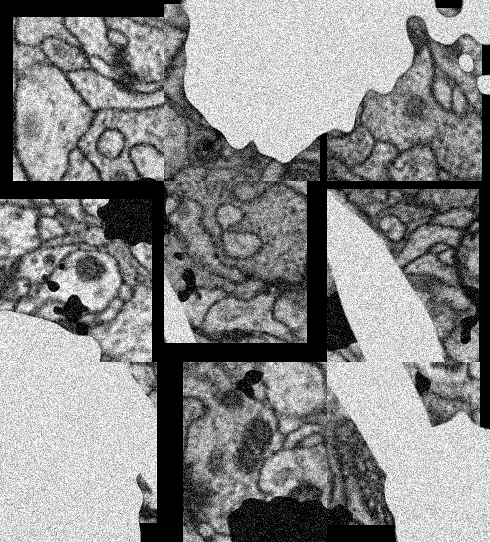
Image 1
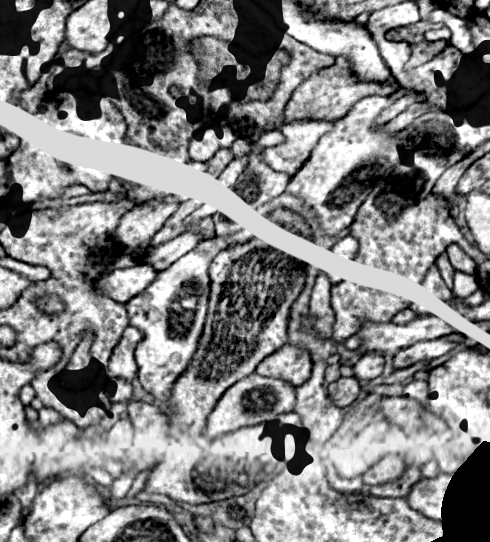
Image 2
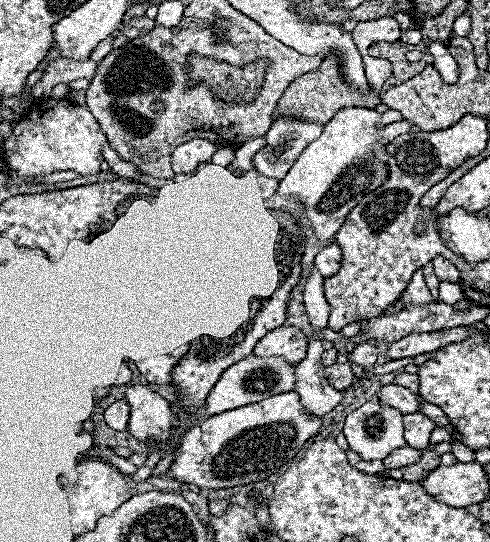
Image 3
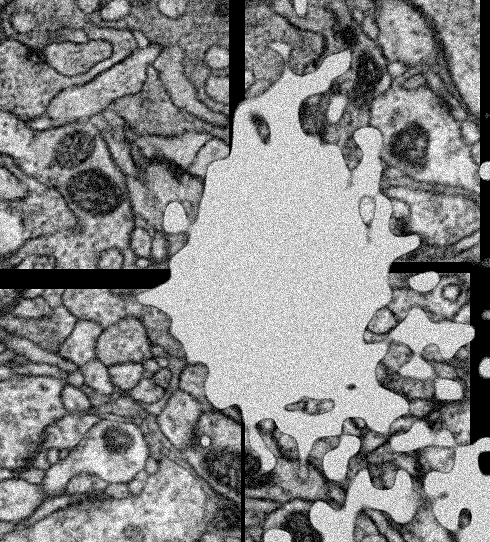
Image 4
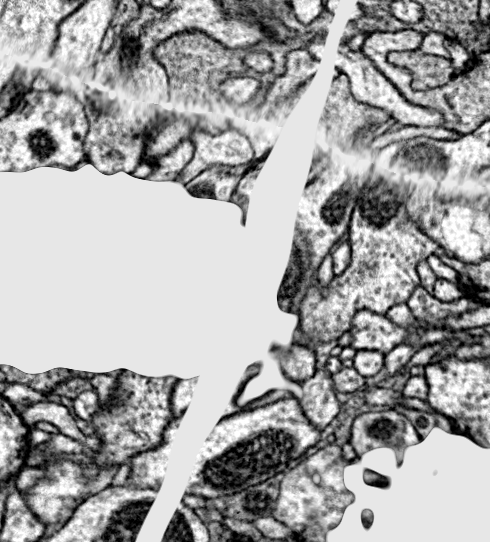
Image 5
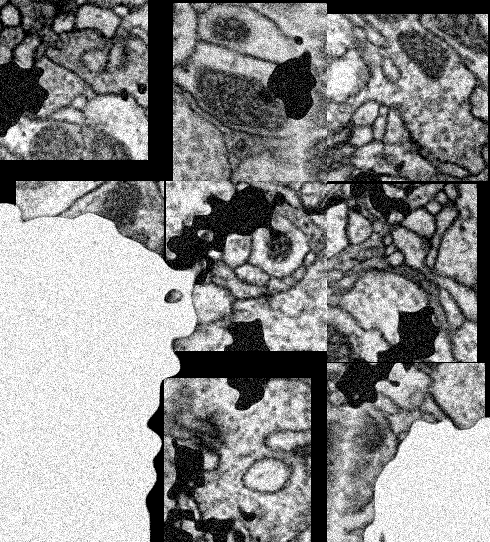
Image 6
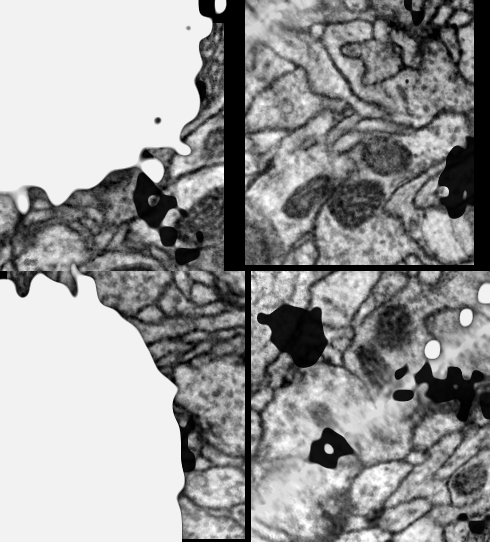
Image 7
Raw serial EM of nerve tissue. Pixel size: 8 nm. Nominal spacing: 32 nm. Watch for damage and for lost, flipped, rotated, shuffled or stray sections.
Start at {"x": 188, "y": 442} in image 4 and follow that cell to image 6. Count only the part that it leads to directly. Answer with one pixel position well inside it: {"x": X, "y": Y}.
{"x": 177, "y": 47}

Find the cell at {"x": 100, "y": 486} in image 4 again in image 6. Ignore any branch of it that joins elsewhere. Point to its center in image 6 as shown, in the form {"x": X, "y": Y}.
{"x": 247, "y": 273}

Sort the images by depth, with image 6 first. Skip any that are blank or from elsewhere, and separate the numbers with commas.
6, 3, 2, 7, 5, 1, 4

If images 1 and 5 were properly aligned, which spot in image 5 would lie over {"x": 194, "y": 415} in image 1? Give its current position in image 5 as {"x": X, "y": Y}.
{"x": 158, "y": 57}

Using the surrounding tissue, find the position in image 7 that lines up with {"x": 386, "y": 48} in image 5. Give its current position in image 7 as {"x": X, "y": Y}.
{"x": 339, "y": 40}

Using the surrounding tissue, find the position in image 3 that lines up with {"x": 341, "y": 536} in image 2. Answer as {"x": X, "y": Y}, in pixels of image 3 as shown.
{"x": 361, "y": 516}

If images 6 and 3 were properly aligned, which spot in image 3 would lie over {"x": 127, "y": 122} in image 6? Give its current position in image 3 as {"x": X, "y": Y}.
{"x": 345, "y": 134}

